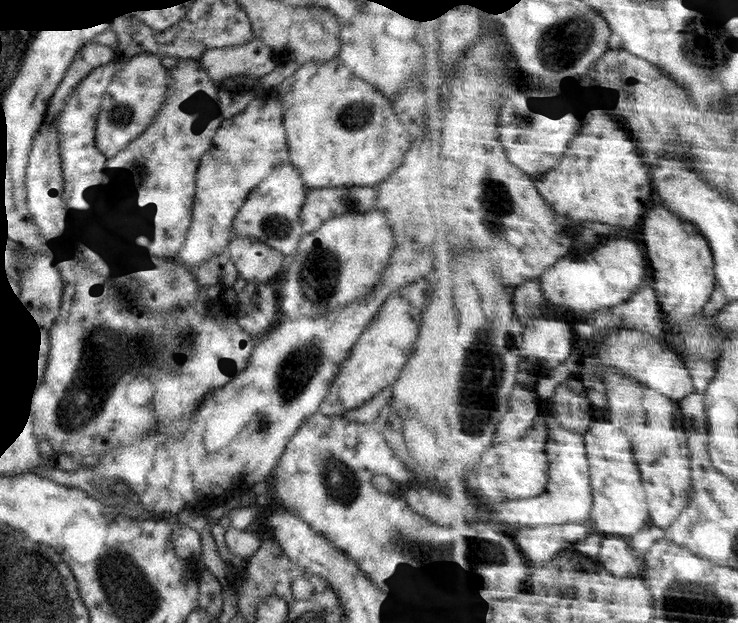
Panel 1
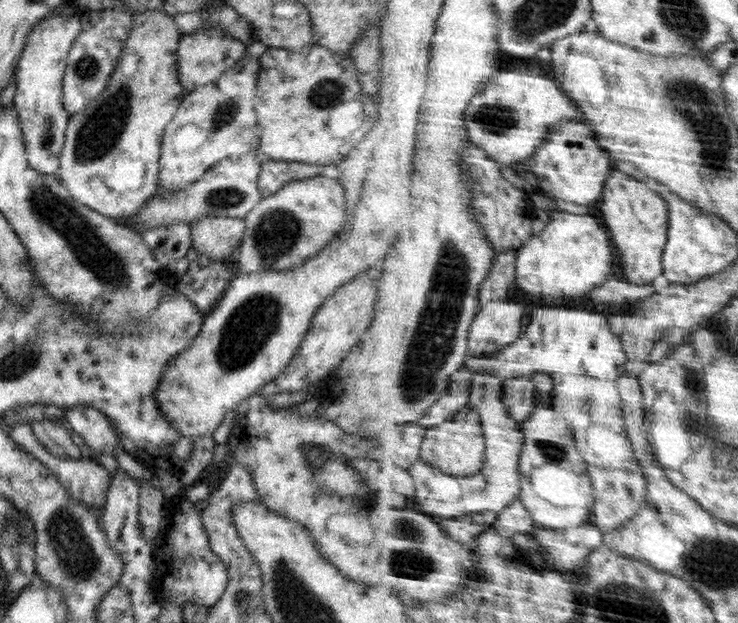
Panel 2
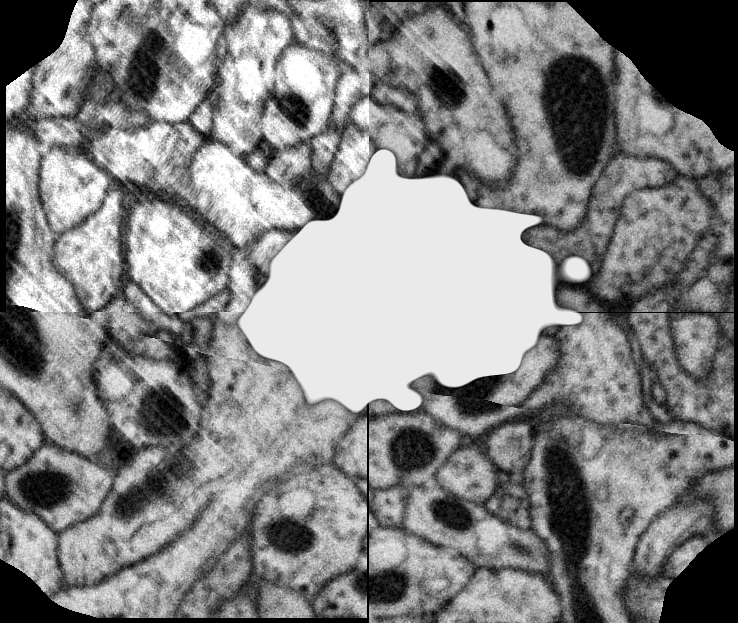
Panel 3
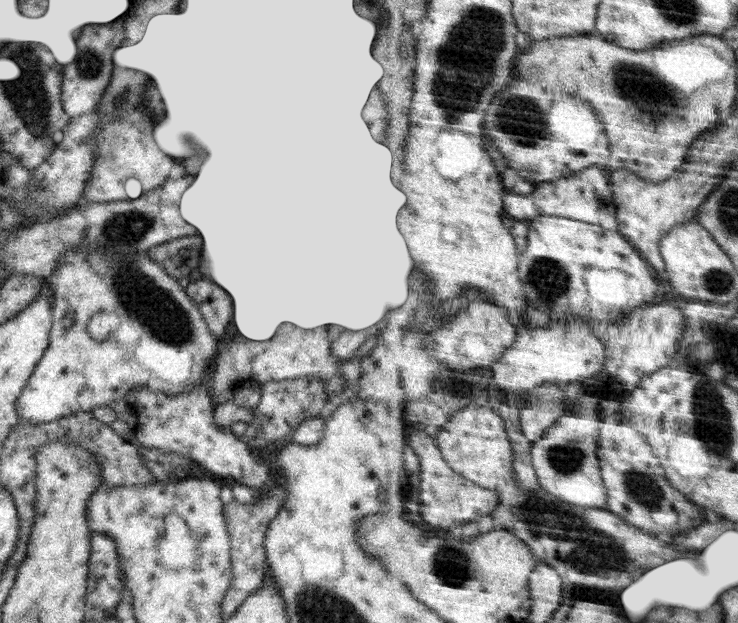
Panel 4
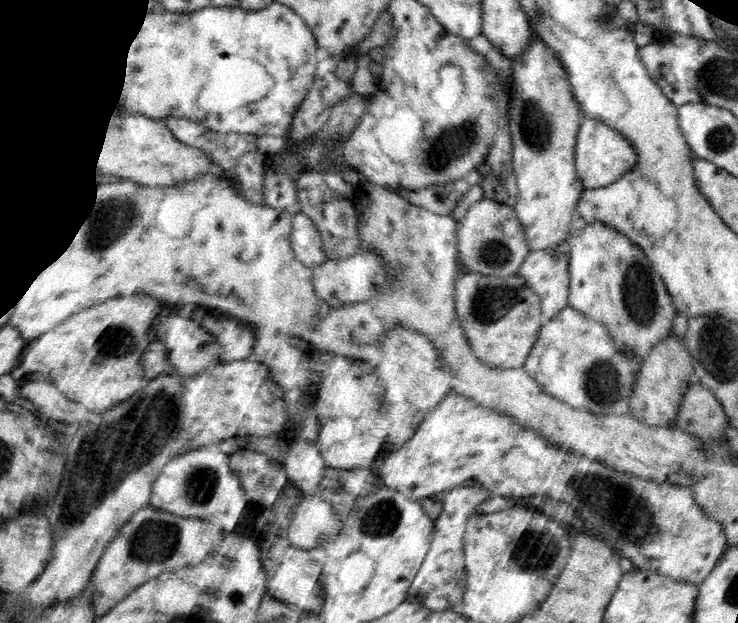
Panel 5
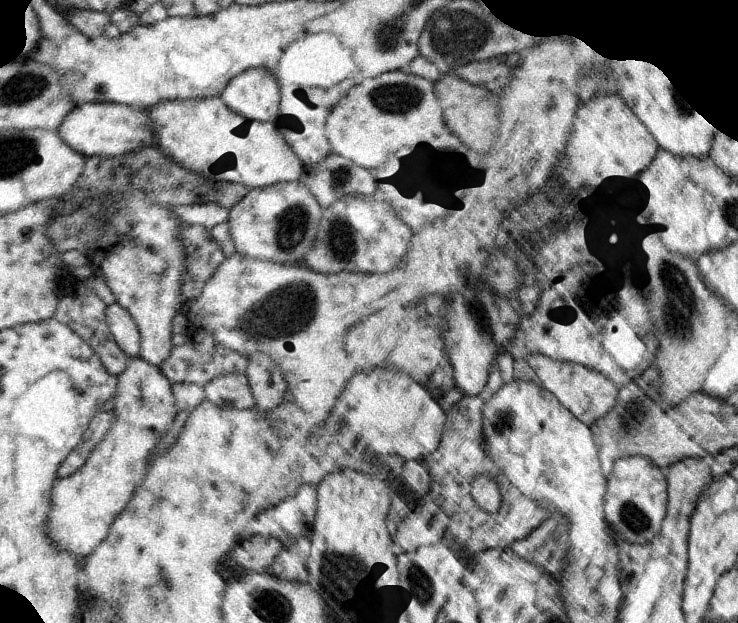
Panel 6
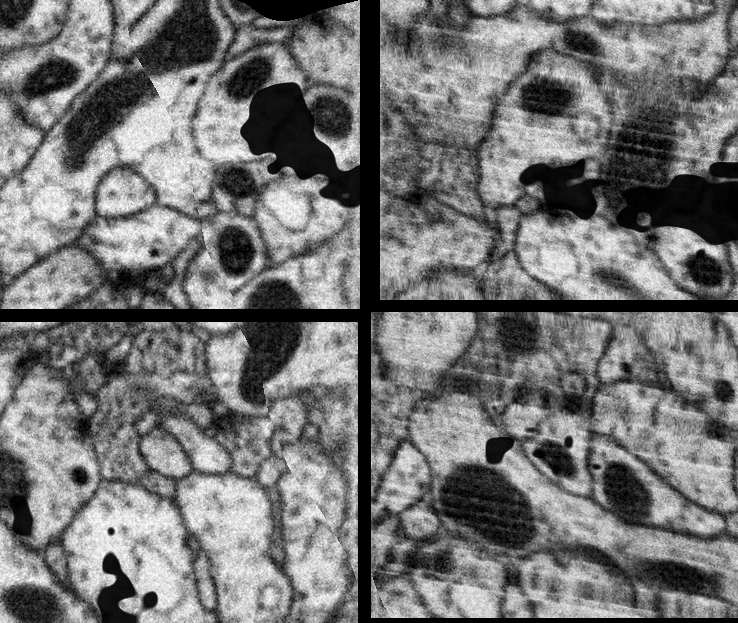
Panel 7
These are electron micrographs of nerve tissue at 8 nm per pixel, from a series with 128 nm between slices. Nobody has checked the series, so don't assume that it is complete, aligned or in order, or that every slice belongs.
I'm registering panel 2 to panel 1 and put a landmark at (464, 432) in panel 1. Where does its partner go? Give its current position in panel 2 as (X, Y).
(400, 414)

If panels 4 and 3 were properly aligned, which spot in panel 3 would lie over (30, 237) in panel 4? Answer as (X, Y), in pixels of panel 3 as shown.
(621, 595)

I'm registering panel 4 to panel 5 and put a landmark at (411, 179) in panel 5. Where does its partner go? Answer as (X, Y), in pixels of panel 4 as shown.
(208, 346)

